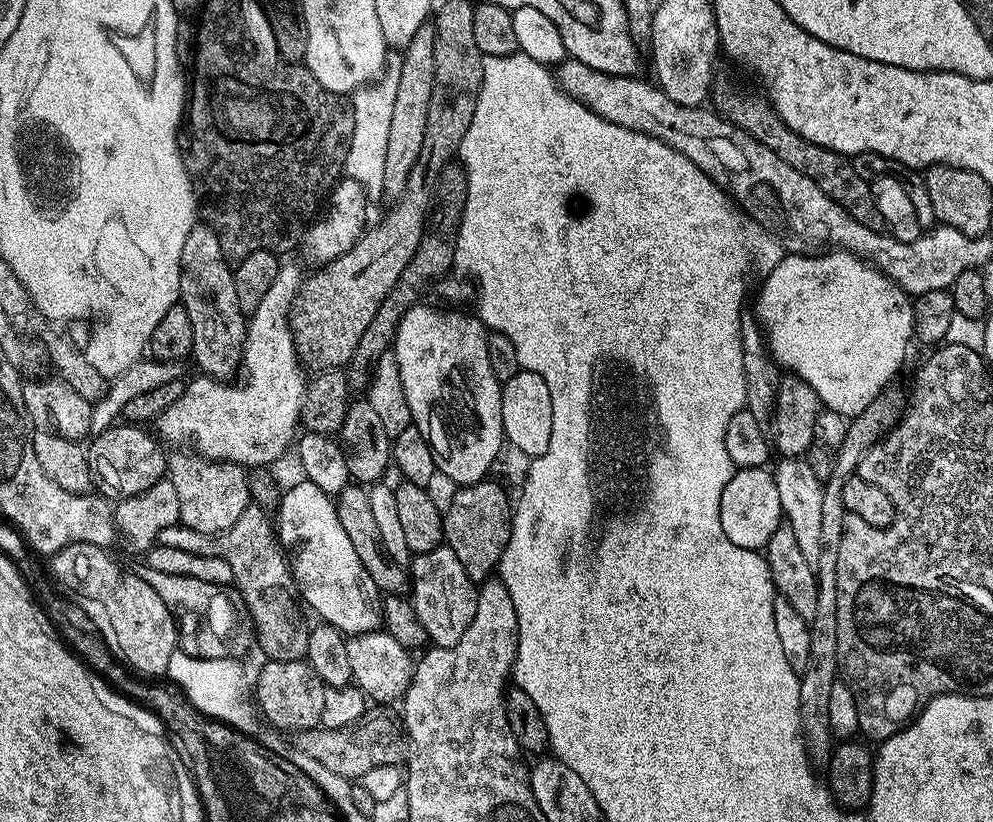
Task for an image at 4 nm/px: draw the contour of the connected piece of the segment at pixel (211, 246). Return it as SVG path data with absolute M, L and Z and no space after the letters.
M204 222L193 225L187 236L180 258L180 298L179 303L184 305L187 316L190 318L190 330L194 330L191 359L208 374L216 374L223 364L231 365L234 357L244 345L246 327L245 313L238 306L238 290L234 290L234 268L229 257L224 255L222 246L218 242L218 234L211 224Z

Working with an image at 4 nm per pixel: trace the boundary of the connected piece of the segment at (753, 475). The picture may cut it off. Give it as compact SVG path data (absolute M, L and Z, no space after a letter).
M767 467L736 468L730 482L726 482L722 490L720 521L726 538L730 538L734 546L753 550L760 550L767 546L774 530L778 530L782 522L775 475Z

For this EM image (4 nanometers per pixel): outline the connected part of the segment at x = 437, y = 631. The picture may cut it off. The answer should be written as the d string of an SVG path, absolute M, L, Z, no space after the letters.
M446 546L429 552L417 552L411 557L412 596L410 603L420 620L427 639L435 647L454 646L462 634L466 634L466 626L474 622L476 613L477 585L470 579L462 564L458 562L458 554Z

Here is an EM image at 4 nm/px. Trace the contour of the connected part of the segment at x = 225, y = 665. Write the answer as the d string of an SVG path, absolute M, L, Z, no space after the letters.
M177 648L170 656L170 665L167 667L166 676L201 713L219 720L229 727L246 730L250 724L250 717L254 714L254 704L251 699L248 701L244 698L246 674L239 664L240 662L233 657L200 659Z

